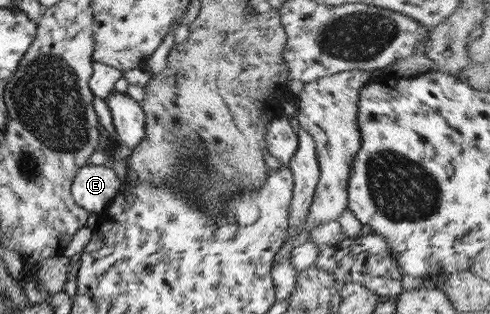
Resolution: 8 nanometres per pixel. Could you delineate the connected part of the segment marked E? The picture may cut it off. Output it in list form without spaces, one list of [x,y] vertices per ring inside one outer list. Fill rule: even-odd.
[[[107,164],[80,167],[72,179],[70,196],[81,209],[99,214],[117,195],[121,181]]]

